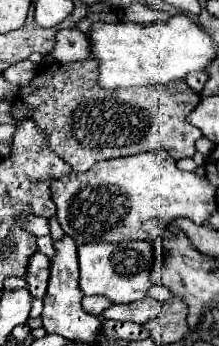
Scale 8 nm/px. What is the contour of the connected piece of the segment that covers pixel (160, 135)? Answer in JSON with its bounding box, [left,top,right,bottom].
[20,59,202,171]

